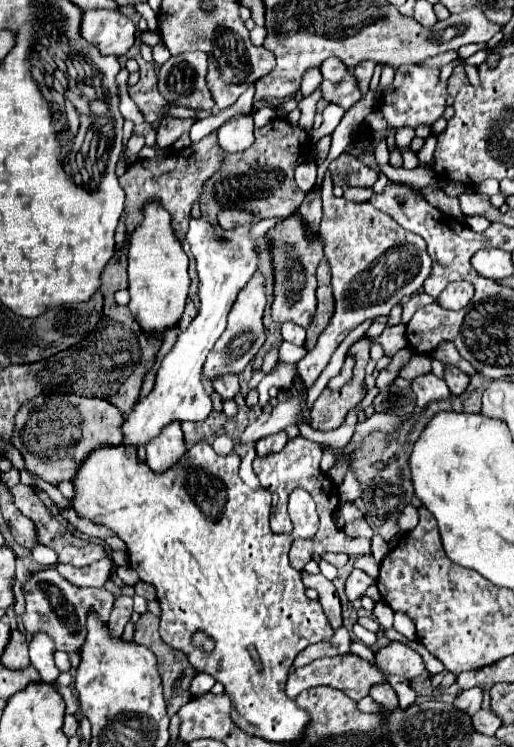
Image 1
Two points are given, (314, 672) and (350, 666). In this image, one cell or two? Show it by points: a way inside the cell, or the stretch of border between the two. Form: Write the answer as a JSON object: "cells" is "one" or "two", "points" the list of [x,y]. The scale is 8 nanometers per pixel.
{"cells":"one","points":[[333,678]]}

